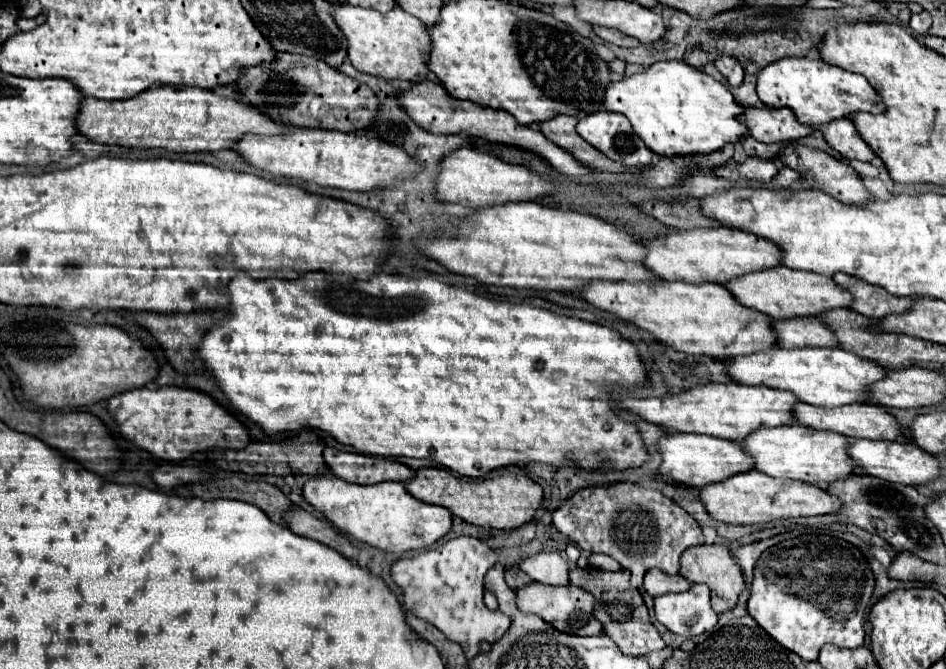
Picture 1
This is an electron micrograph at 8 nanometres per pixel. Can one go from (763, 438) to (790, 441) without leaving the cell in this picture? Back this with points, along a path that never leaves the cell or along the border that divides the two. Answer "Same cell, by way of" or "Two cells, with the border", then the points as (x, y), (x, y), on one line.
Same cell, by way of (776, 438)

